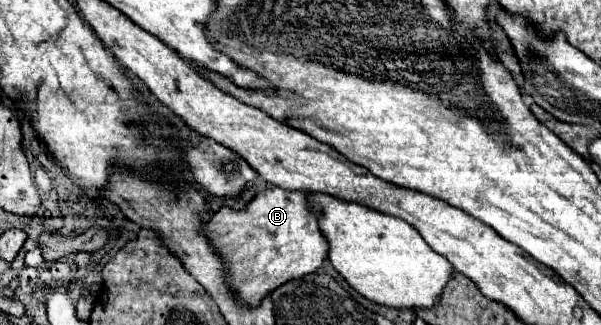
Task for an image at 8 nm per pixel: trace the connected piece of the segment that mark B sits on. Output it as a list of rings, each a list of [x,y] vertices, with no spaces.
[[[268,185],[264,191],[256,193],[250,199],[250,203],[246,203],[246,207],[242,209],[222,207],[218,213],[212,215],[204,231],[212,239],[220,255],[224,257],[238,299],[244,301],[244,305],[252,305],[252,307],[260,303],[260,299],[268,295],[274,287],[280,287],[290,279],[298,279],[302,275],[314,273],[328,257],[328,241],[318,227],[318,213],[310,207],[308,195],[302,191],[284,191],[274,185]]]

